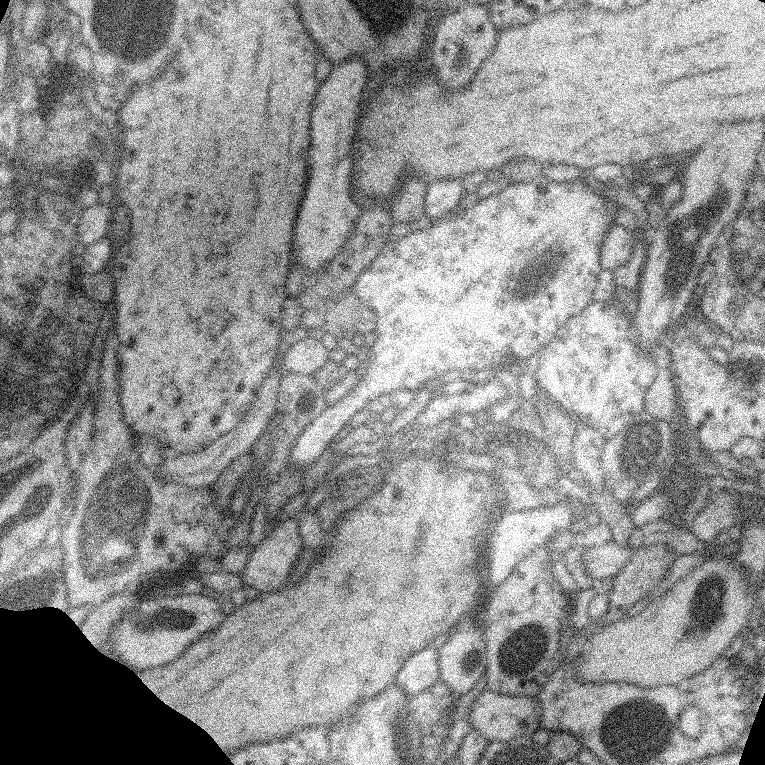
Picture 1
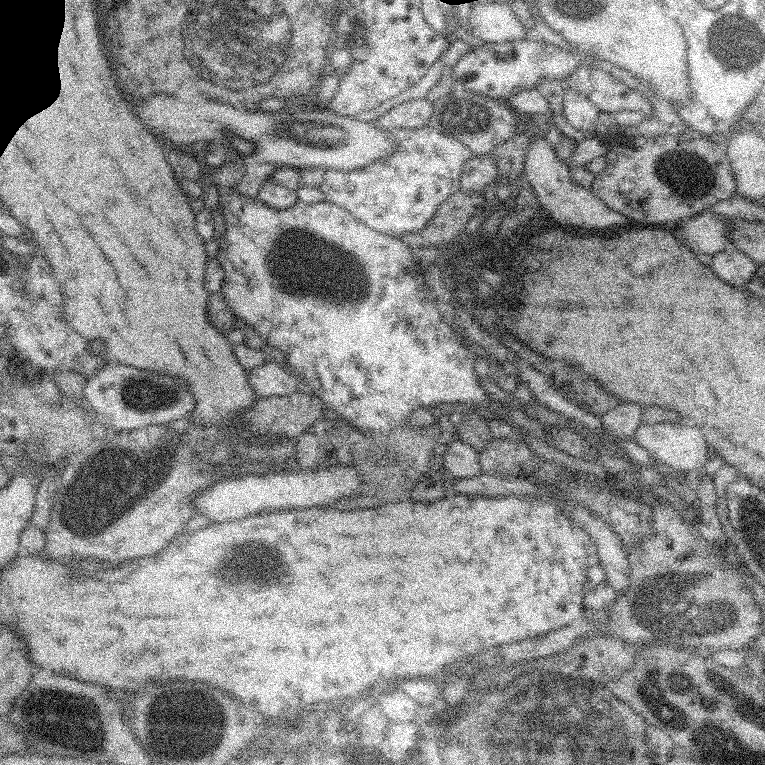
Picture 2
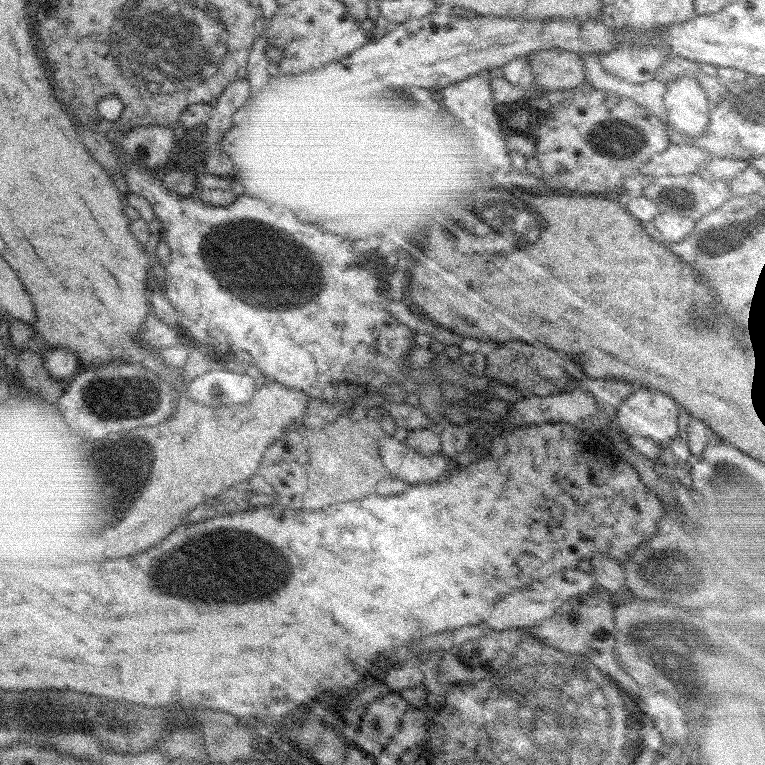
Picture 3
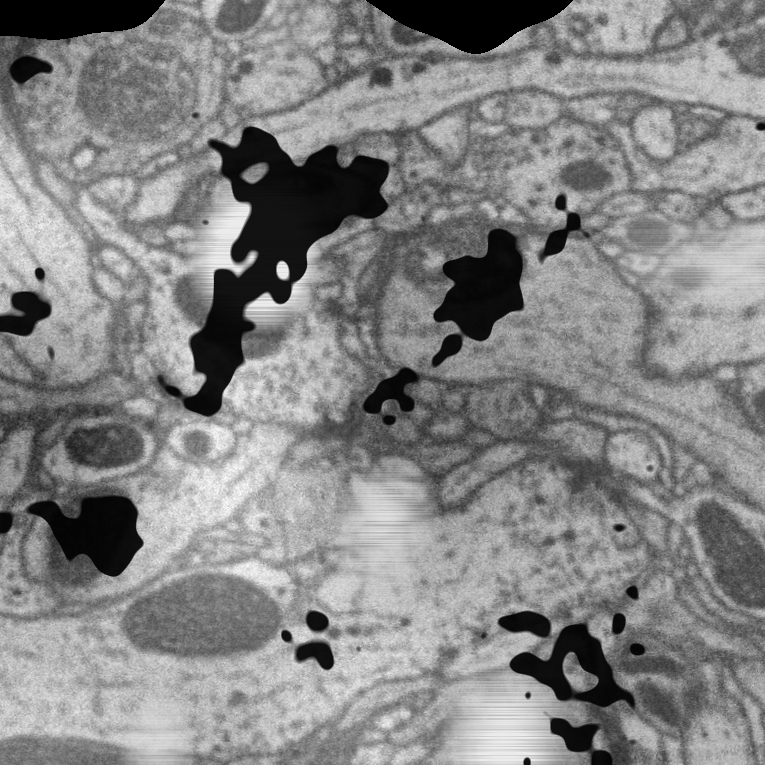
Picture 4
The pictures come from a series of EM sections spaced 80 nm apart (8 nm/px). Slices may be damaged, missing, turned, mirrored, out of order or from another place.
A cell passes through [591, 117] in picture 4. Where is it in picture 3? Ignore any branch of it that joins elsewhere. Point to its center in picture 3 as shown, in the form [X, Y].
[637, 64]

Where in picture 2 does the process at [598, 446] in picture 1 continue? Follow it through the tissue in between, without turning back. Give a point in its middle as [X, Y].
[481, 171]

